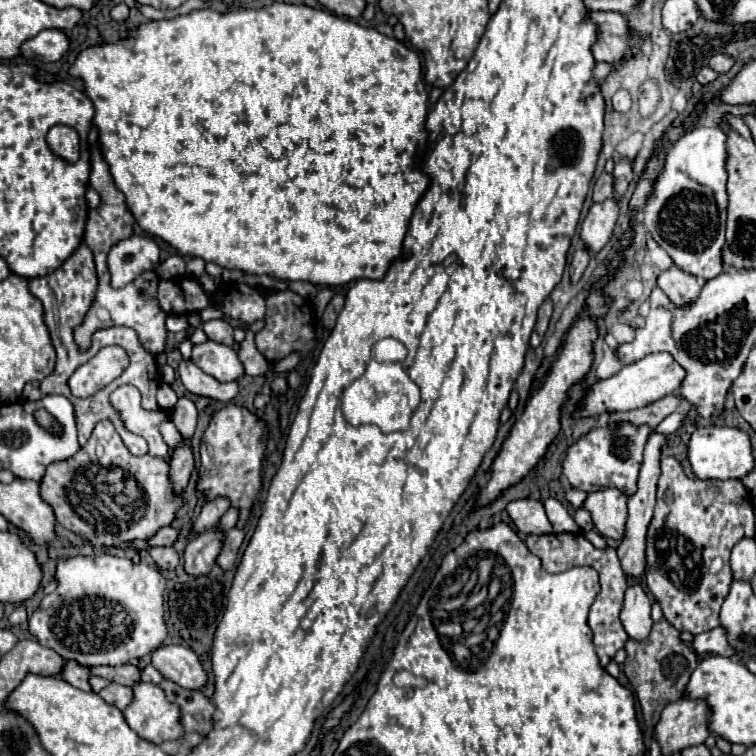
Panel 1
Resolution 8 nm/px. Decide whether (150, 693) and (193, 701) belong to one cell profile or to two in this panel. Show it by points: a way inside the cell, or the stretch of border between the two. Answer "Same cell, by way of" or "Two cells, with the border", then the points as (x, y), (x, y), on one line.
Two cells, with the border (141, 681), (158, 684), (163, 689), (167, 700), (180, 708), (180, 723), (183, 723), (186, 737)

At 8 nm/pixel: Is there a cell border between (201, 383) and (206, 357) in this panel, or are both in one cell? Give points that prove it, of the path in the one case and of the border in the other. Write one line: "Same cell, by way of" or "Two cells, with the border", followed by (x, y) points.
Two cells, with the border (191, 359), (203, 372), (217, 380), (224, 383), (237, 381)

